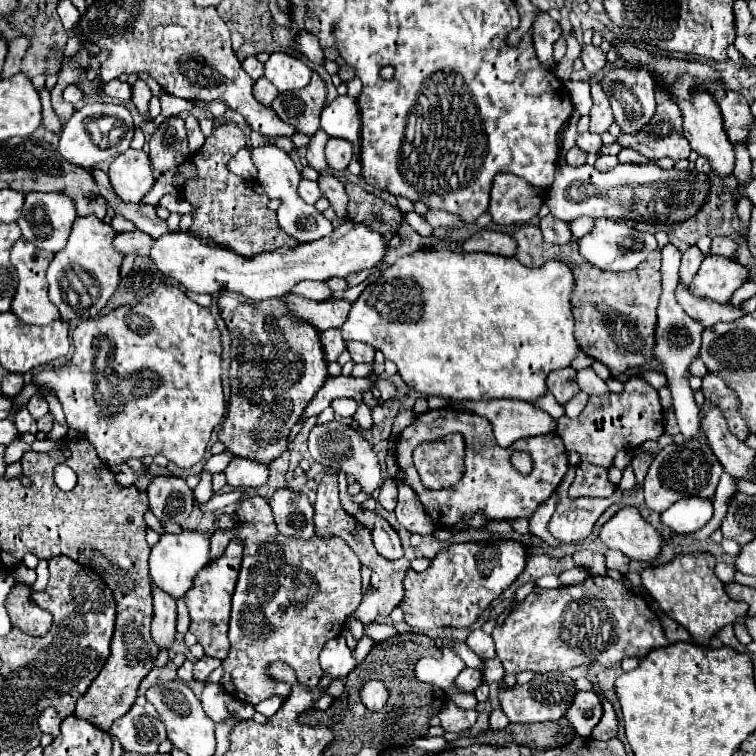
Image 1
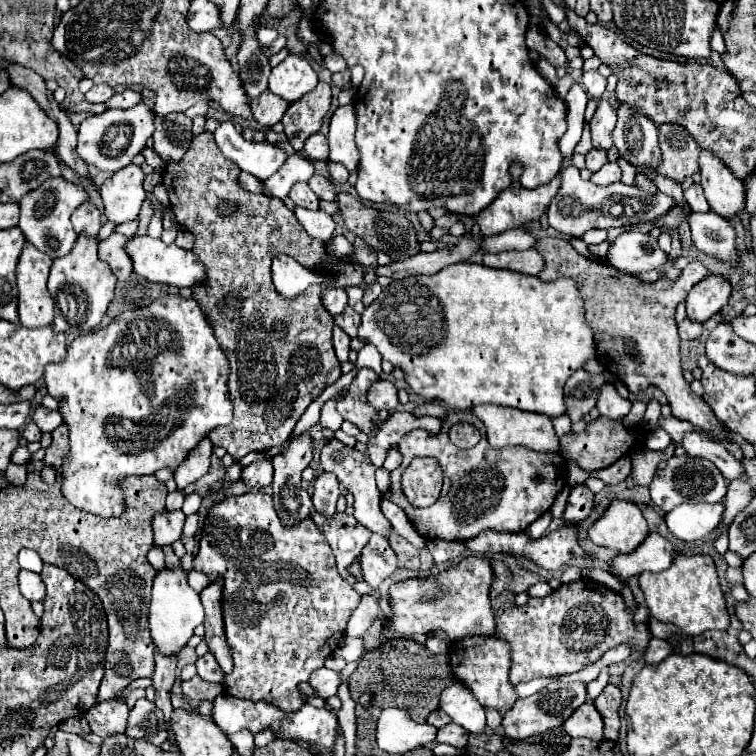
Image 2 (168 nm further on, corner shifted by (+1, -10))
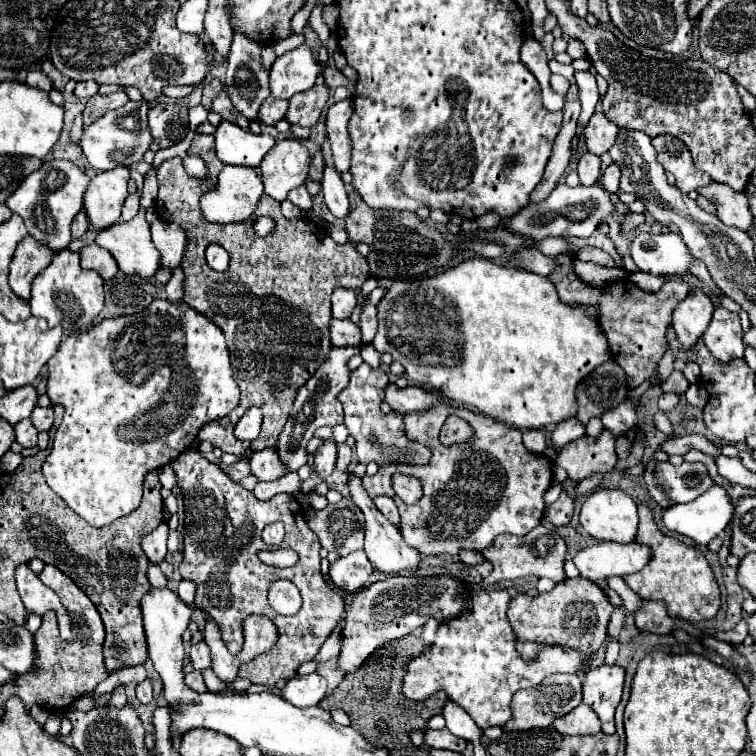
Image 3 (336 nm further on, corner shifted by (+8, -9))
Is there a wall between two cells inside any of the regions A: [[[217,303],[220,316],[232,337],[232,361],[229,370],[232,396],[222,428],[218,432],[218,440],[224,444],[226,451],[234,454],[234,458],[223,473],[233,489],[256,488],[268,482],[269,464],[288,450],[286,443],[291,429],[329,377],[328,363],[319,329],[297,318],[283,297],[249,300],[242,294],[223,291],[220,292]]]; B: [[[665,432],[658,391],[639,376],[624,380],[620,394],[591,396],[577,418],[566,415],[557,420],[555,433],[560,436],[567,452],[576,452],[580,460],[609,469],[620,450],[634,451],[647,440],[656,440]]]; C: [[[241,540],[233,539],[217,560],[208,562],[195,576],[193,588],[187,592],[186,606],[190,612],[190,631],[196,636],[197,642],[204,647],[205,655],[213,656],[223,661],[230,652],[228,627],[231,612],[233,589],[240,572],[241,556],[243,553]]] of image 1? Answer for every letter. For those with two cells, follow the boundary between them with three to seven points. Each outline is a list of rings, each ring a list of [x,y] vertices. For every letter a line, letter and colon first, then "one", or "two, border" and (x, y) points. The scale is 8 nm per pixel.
A: two, border (234, 457), (247, 457), (249, 459), (261, 460), (268, 464)
B: one
C: one

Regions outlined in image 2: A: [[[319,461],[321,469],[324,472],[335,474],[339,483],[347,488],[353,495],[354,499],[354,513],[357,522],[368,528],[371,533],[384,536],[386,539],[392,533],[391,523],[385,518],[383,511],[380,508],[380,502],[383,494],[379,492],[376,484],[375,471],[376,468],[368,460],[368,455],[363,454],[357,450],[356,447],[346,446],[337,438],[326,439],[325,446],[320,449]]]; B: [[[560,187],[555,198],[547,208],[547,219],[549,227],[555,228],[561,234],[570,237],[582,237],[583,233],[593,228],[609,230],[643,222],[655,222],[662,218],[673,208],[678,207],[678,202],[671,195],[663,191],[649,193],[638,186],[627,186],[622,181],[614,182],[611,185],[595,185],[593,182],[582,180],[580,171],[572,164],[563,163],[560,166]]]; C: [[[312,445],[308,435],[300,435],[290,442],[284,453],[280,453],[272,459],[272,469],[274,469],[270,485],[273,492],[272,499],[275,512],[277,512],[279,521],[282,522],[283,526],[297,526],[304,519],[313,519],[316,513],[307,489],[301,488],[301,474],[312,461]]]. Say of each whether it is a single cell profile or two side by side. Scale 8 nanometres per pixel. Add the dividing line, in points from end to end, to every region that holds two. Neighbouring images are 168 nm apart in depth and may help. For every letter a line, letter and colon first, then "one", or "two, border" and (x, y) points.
A: one
B: one
C: one

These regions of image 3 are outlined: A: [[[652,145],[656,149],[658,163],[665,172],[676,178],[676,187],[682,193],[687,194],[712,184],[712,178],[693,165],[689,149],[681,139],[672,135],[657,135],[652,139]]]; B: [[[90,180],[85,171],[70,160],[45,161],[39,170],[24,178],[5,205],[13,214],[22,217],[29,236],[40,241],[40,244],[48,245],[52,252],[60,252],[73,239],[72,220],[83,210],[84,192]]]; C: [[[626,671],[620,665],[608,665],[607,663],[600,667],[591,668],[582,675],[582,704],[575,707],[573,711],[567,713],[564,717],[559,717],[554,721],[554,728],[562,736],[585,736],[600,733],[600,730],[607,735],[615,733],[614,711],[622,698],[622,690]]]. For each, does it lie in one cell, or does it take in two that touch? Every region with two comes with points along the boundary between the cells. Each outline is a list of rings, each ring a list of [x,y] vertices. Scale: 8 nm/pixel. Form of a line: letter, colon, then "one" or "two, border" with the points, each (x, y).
A: one
B: one
C: two, border (582, 704), (584, 703), (596, 715), (600, 721), (601, 729)

